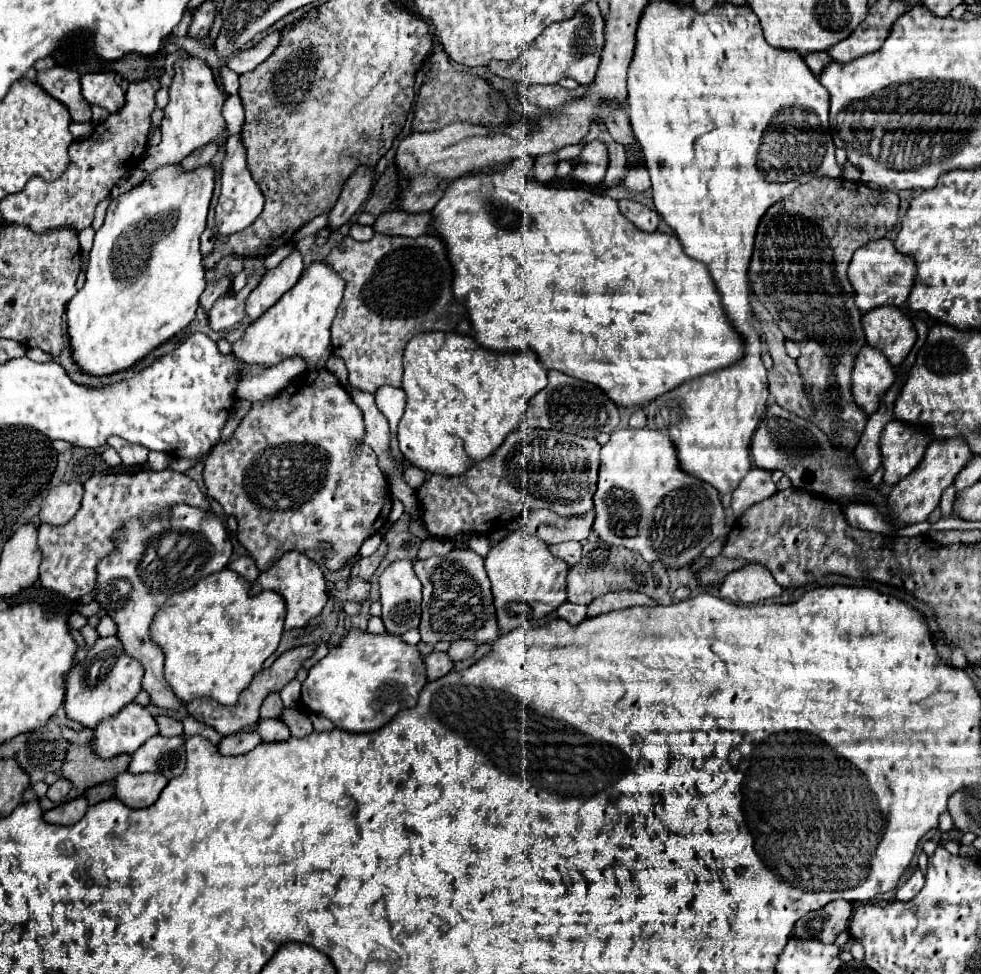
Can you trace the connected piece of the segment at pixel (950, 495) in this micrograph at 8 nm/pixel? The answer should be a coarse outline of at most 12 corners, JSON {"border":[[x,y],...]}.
{"border":[[949,486],[941,496],[941,512],[945,518],[951,516],[955,498],[955,486]]}

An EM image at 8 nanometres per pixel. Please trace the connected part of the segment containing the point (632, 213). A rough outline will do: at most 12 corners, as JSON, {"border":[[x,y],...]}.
{"border":[[619,200],[619,208],[637,228],[657,230],[655,210],[633,200]]}

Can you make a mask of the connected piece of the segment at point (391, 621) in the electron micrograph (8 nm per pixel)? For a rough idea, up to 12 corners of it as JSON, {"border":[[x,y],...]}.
{"border":[[411,560],[379,576],[389,634],[419,626],[421,582]]}

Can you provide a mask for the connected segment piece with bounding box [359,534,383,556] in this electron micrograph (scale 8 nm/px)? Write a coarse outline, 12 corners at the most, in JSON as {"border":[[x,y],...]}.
{"border":[[379,534],[363,542],[359,556],[371,556],[381,544]]}

